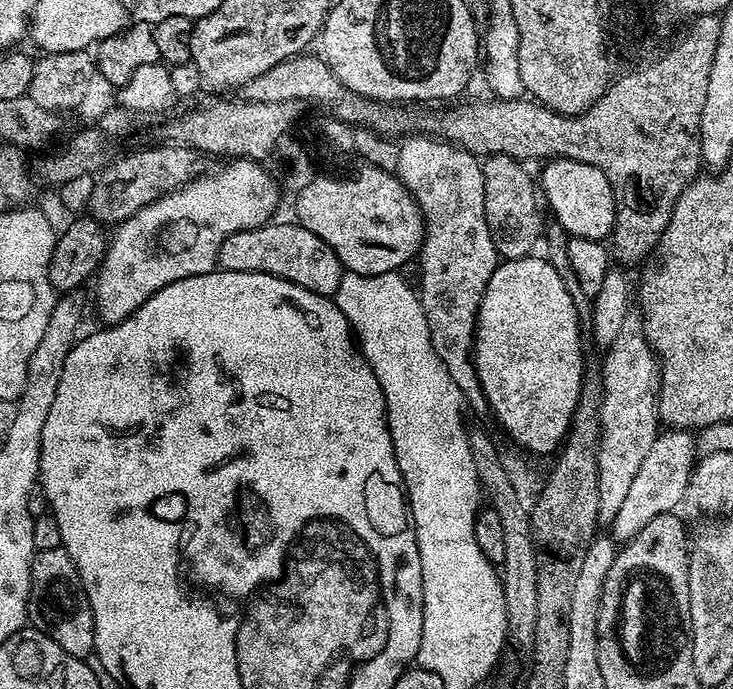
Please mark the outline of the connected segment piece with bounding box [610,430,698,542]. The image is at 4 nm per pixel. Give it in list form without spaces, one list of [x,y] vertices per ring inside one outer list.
[[[664,430],[657,435],[654,446],[650,446],[650,451],[646,453],[646,458],[642,458],[642,466],[638,466],[638,474],[634,474],[634,482],[630,482],[630,491],[627,492],[622,506],[611,517],[612,529],[610,535],[617,542],[627,542],[632,540],[654,518],[658,518],[667,512],[676,512],[679,509],[680,499],[685,499],[689,491],[689,476],[693,472],[693,467],[698,460],[696,454],[696,442],[693,433],[688,430]]]

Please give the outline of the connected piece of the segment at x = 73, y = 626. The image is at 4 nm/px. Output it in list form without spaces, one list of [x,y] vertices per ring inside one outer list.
[[[62,547],[54,550],[42,550],[32,557],[30,574],[32,589],[28,595],[28,624],[36,631],[46,634],[66,654],[83,660],[95,653],[94,614],[90,602],[84,593],[82,578],[66,550]]]

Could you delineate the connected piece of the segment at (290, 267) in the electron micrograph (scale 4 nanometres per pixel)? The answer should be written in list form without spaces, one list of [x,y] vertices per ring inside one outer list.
[[[269,222],[261,228],[242,230],[227,236],[220,247],[219,267],[225,272],[270,274],[286,282],[294,282],[319,296],[335,297],[338,282],[342,282],[346,271],[338,254],[334,254],[334,250],[330,250],[330,246],[326,246],[318,234],[310,234],[310,230],[301,224],[276,223]]]

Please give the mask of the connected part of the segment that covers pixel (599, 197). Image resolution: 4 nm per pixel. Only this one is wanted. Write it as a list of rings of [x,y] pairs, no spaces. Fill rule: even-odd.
[[[550,160],[543,168],[540,180],[538,176],[538,188],[547,211],[549,208],[556,215],[553,216],[555,223],[560,224],[569,237],[607,241],[616,225],[616,203],[606,174],[577,160]]]

